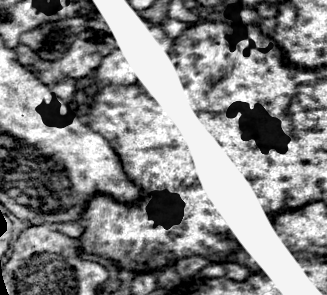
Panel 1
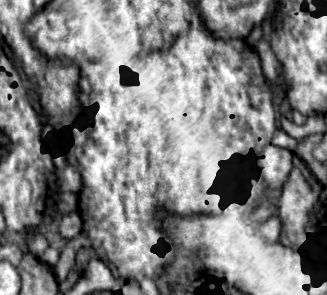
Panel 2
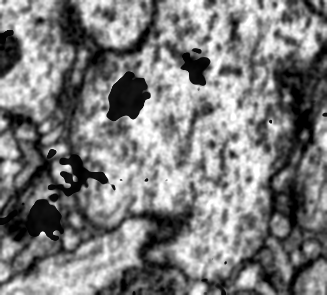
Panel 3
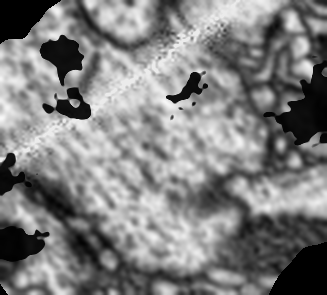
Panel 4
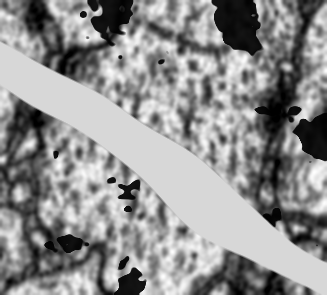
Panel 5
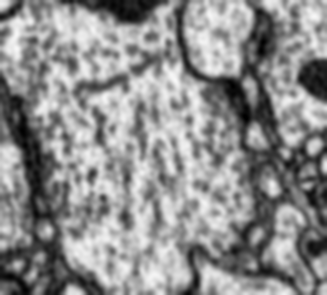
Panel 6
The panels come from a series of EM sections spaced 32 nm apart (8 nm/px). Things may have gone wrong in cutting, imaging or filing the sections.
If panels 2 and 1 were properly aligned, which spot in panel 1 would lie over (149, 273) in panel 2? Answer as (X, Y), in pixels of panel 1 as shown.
(78, 223)

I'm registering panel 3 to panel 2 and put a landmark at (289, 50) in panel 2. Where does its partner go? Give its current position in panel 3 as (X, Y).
(56, 59)

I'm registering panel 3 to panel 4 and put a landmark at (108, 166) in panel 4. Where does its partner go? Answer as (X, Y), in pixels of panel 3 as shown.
(230, 145)

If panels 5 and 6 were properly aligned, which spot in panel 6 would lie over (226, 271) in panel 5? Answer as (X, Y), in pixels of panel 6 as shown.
(64, 270)

